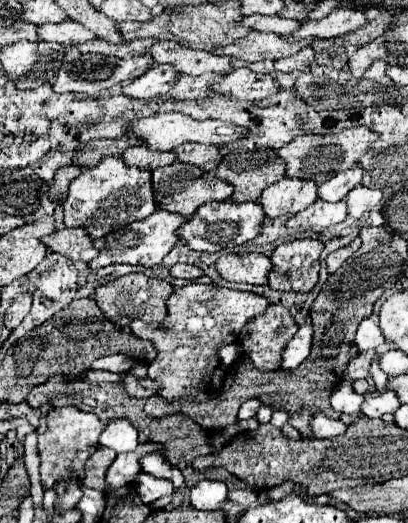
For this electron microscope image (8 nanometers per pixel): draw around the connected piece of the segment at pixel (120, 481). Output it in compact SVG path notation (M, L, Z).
M148 441L148 443L140 443L134 451L130 451L130 453L120 453L116 459L114 459L114 463L110 465L110 469L108 469L108 485L114 485L114 487L118 487L118 485L126 485L126 483L130 483L138 473L140 473L140 469L142 469L142 465L140 465L140 459L144 457L144 455L152 455L152 453L156 453L156 455L160 455L166 463L168 463L168 459L166 459L166 449L162 449L164 445L162 443L152 443L152 441Z

